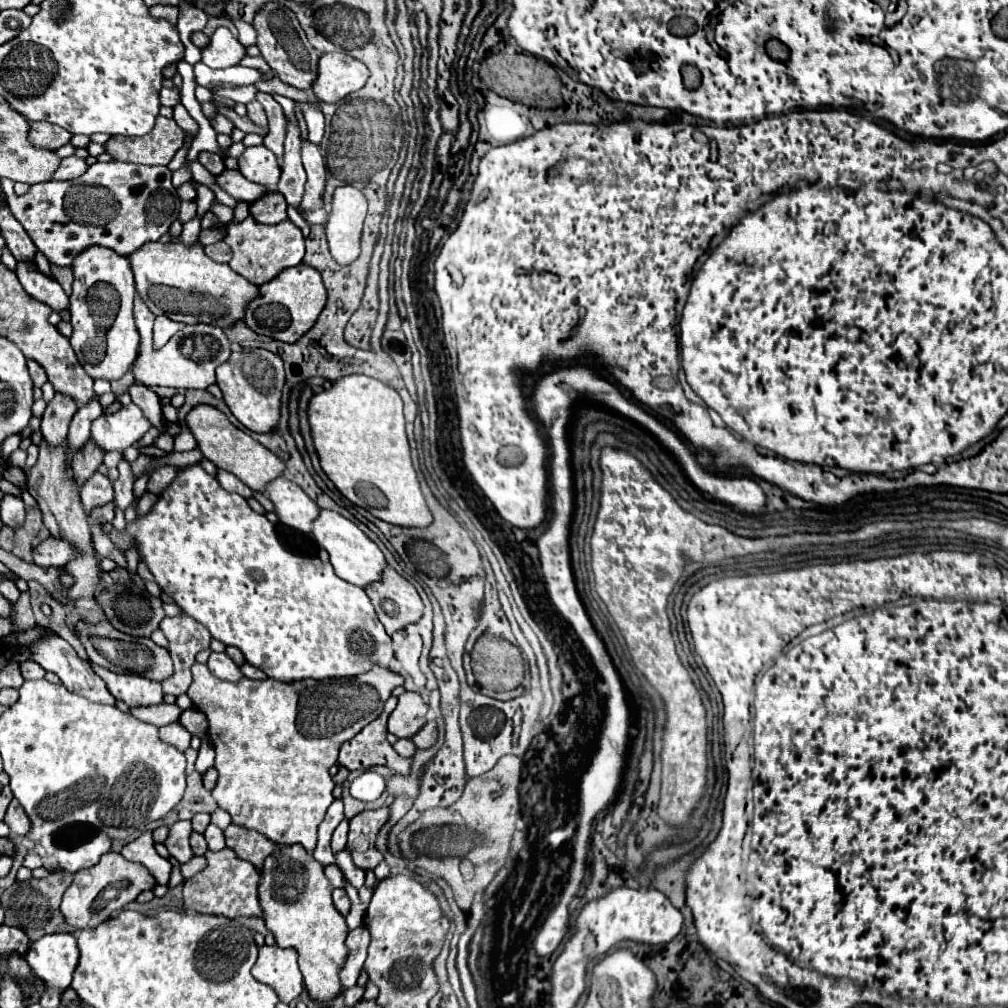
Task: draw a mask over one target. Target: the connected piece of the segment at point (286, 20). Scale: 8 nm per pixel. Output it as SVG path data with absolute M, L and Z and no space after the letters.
M270 1L266 3L262 9L258 9L258 13L254 15L252 27L256 29L258 37L256 37L256 45L260 49L260 55L266 59L266 63L278 73L278 77L298 89L310 89L312 81L316 79L316 67L318 67L318 59L320 59L320 51L316 51L308 39L304 29L300 27L300 21L296 19L294 11L288 9L286 5L282 7L278 1Z

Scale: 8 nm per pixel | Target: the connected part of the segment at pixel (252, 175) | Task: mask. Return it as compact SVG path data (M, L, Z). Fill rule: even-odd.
M264 145L246 147L244 153L238 157L238 171L252 183L266 185L268 189L276 189L276 183L280 179L278 159Z

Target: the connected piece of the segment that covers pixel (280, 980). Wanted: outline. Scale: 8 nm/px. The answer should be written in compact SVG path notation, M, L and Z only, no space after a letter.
M278 945L260 947L252 975L266 985L272 985L282 1003L294 1001L302 989L302 973L298 969L298 955L294 949L282 949Z

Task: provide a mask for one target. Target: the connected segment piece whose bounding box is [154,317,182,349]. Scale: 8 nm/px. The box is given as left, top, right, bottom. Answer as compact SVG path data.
M156 317L154 323L154 339L156 339L156 347L160 349L182 325L178 321L172 321L168 317Z

